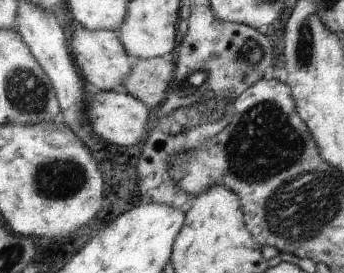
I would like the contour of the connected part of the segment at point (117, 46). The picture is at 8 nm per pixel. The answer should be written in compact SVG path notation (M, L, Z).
M75 23L74 30L72 47L75 49L75 58L93 89L107 92L123 90L139 59L127 52L126 45L120 39L121 35L110 30L92 31L79 23Z

